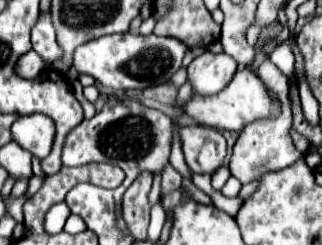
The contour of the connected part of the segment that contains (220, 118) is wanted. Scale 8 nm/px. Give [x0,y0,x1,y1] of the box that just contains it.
[184,68,280,132]

